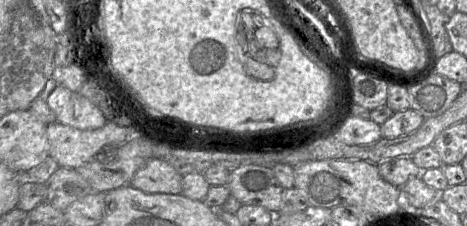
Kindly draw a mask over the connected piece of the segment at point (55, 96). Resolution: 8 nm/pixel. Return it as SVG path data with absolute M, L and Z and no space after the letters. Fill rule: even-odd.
M57 85L47 103L59 123L81 130L98 129L107 123L103 112L93 102L62 85Z

